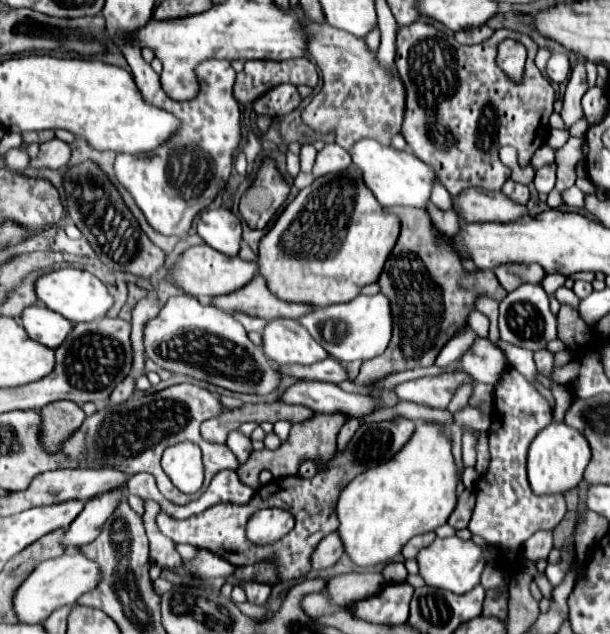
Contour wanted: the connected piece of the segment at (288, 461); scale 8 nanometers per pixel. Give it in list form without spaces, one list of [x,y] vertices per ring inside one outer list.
[[[317,413],[315,417],[307,419],[305,423],[295,423],[291,427],[289,439],[279,449],[275,449],[275,451],[263,449],[263,451],[253,451],[251,453],[249,461],[237,469],[237,475],[239,475],[241,483],[245,483],[251,489],[257,489],[259,473],[263,469],[269,469],[273,473],[273,477],[279,479],[279,477],[287,477],[287,475],[297,475],[299,463],[303,459],[313,459],[317,465],[325,463],[337,451],[337,433],[339,433],[339,429],[345,421],[347,421],[345,415],[321,415],[321,413]]]

